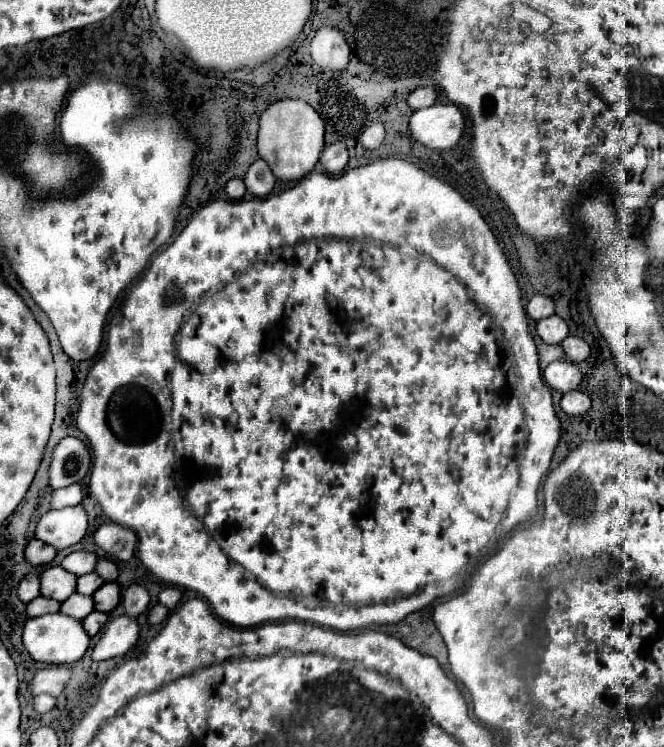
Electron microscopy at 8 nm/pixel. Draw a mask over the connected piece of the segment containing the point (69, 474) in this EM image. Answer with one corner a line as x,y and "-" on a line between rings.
73,436
63,438
51,460
49,468
49,486
51,488
65,488
69,484
81,482
81,478
87,474
91,464
91,454
87,446

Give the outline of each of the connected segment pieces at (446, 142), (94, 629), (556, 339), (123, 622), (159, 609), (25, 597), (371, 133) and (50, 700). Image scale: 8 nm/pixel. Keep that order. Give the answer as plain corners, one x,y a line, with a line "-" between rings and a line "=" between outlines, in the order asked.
433,104
413,112
409,118
409,132
427,148
453,148
463,134
463,112
455,104
=
95,610
95,612
91,612
87,618
83,618
83,628
87,630
89,636
95,636
95,634
101,630
101,626
107,622
107,618
109,618
107,614
=
549,316
537,322
537,334
547,344
559,344
569,334
569,328
559,316
=
123,614
113,618
93,648
93,660
109,660
127,654
139,640
139,624
135,618
=
155,604
147,614
147,622
149,624
161,624
163,620
167,620
167,616
169,616
169,610
163,604
=
37,572
27,574
27,576
21,580
17,592
19,592
19,600
25,602
25,604
29,604
31,600
35,600
35,598
39,596
39,574
37,574
=
371,124
371,126
367,126
365,132
361,134
361,144
363,144
363,148
367,148
367,150
375,150
375,148
381,146
383,138
385,138
385,128
383,128
383,124
=
47,694
35,696
35,710
37,710
39,714
49,712
51,708
55,708
55,698
53,698
53,696
47,696

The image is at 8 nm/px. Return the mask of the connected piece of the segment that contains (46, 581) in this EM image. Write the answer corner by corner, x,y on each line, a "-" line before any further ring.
51,566
41,576
41,594
45,598
65,602
75,592
75,580
77,580
77,576
73,576
65,568

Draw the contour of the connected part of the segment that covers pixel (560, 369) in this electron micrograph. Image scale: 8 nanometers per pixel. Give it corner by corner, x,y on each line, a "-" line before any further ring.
561,360
561,362
551,362
545,372
545,382
559,390
559,392
571,392
571,390
577,390
579,384
581,384
581,372
579,368
573,364
573,362
567,362
567,360

